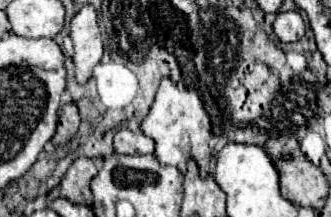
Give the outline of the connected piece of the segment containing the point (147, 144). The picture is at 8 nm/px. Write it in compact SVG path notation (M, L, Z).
M120 130L114 136L114 152L116 154L152 154L154 152L154 140L144 136L142 132L130 132Z

